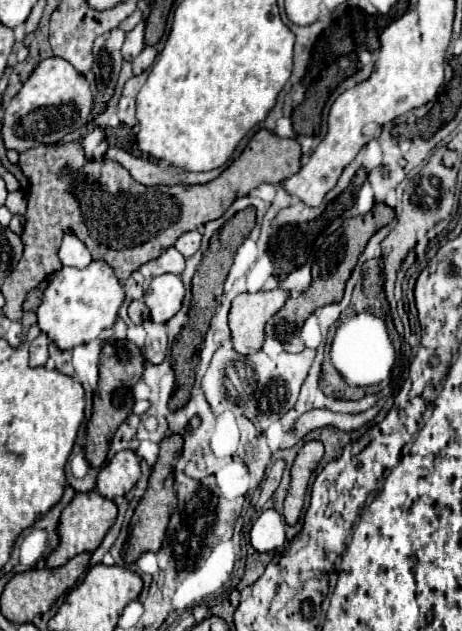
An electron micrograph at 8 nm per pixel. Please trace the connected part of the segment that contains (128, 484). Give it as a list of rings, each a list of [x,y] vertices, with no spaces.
[[[121,451],[101,469],[97,477],[97,491],[105,499],[123,497],[133,489],[139,477],[141,477],[139,457],[133,451]]]

